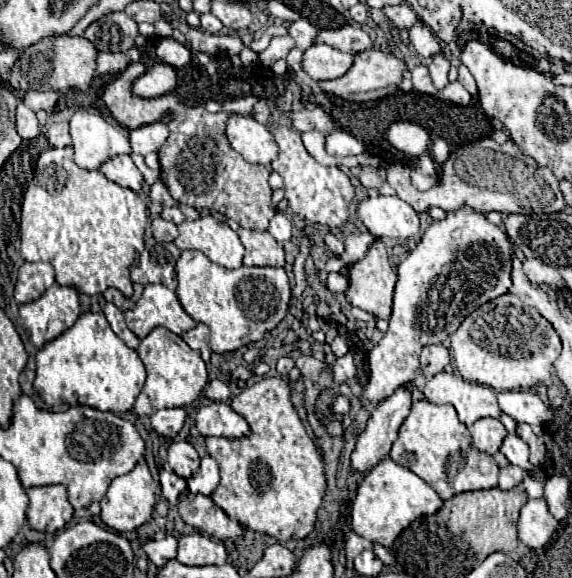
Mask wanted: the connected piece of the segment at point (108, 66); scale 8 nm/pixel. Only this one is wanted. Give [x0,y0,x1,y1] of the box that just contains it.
[98,51,132,73]

